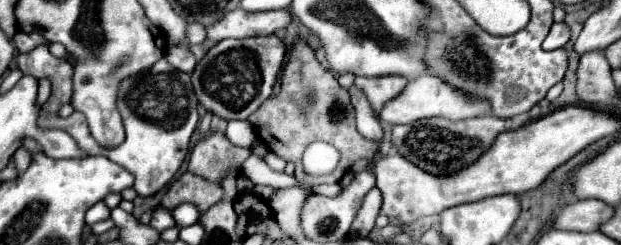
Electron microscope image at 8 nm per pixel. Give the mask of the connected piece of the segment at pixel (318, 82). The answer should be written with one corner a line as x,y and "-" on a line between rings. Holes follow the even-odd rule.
297,38
291,46
289,52
289,62
285,64
281,72
281,92
267,98
248,121
255,126
258,137
261,138
267,147
285,161
290,161
295,165
294,176
299,182
307,184
333,184
339,182
341,176
351,168
351,164
359,158
373,158
377,154
379,144
365,140
357,128
355,128
355,110
349,102
349,92
343,90
337,84
337,78
325,68
319,68
321,64
315,58
313,48
303,40
-
315,88
317,98
313,106
305,106
305,96
307,90
-
315,140
325,140
333,144
341,152
341,162
339,162
339,172
333,172
329,176
309,176
303,172
301,156
305,148
315,142

